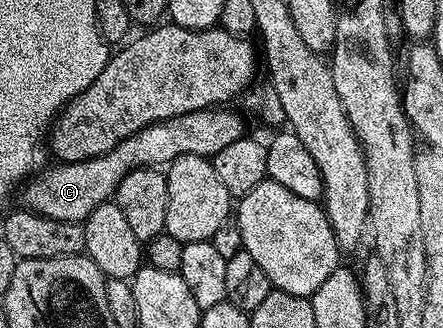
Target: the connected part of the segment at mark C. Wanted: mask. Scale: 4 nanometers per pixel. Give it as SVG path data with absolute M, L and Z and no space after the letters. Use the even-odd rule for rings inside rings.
M229 108L185 112L181 116L149 124L141 128L141 132L133 132L133 136L121 140L109 152L96 158L48 165L22 187L22 205L35 214L49 216L53 220L69 220L82 224L87 221L93 208L114 195L115 189L130 170L163 168L186 154L214 159L215 154L221 152L221 148L244 137L242 116L225 109Z

